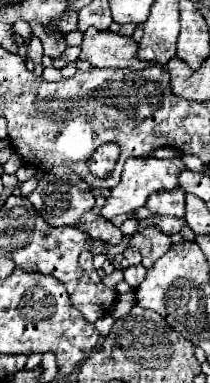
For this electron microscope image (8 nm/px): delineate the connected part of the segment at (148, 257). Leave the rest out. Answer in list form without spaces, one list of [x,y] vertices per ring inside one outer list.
[[[147,226],[141,232],[137,232],[129,246],[139,248],[142,256],[142,265],[145,268],[151,268],[155,264],[155,260],[159,256],[163,256],[169,248],[171,248],[171,238],[167,234],[163,234],[159,228],[155,226]]]

